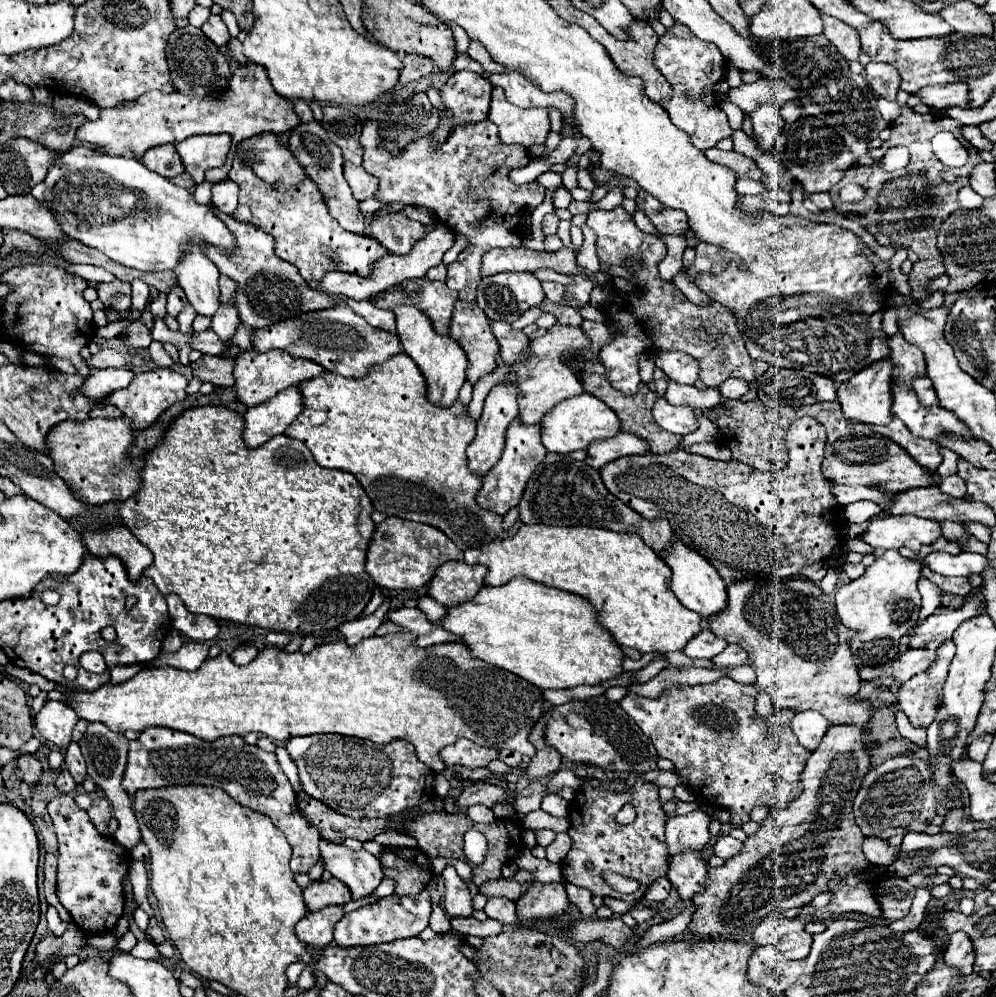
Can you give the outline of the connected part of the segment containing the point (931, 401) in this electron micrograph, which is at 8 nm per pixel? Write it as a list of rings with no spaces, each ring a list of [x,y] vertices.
[[[926,376],[912,382],[912,388],[914,388],[918,400],[922,402],[922,406],[938,406],[938,398],[936,398],[936,392],[932,390],[932,382],[928,382]]]

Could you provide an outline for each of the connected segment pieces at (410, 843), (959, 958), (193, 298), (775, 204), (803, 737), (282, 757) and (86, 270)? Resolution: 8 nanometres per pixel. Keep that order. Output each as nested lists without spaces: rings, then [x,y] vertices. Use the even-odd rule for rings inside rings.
[[[386,830],[384,834],[374,836],[374,840],[382,846],[400,846],[400,848],[416,848],[416,838],[404,834],[404,830]]]
[[[954,934],[950,938],[952,942],[948,944],[946,952],[944,952],[944,964],[956,968],[958,972],[962,974],[972,974],[972,964],[974,964],[974,958],[972,956],[972,944],[970,944],[970,938],[966,934]]]
[[[190,250],[184,262],[174,270],[180,288],[186,292],[188,302],[202,316],[214,316],[222,306],[218,290],[218,268],[214,262],[202,254],[202,250]]]
[[[776,188],[776,190],[766,190],[760,196],[740,196],[736,208],[740,208],[740,212],[754,214],[754,216],[756,212],[770,212],[774,216],[786,216],[788,206],[790,206],[790,194],[784,188]]]
[[[802,710],[792,718],[790,728],[796,734],[798,742],[812,752],[828,730],[828,720],[818,710]]]
[[[278,746],[278,748],[276,748],[276,756],[278,756],[278,764],[280,764],[282,772],[288,776],[294,792],[296,792],[296,794],[302,792],[302,784],[300,784],[300,780],[298,780],[298,770],[296,770],[294,760],[288,756],[288,750],[286,750],[284,746]]]
[[[70,264],[70,266],[66,266],[66,270],[82,276],[82,278],[88,278],[90,282],[110,282],[112,278],[116,278],[112,272],[108,272],[108,270],[100,268],[100,266],[88,266],[88,264],[80,264],[80,266]]]

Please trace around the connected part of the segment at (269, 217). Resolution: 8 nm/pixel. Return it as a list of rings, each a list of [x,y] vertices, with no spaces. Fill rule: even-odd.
[[[238,158],[234,160],[228,178],[240,186],[240,202],[234,216],[246,218],[250,224],[274,236],[276,254],[294,264],[304,280],[322,280],[324,274],[330,270],[352,272],[362,278],[368,278],[372,276],[374,262],[386,254],[384,246],[380,246],[374,238],[346,232],[330,216],[324,196],[320,194],[318,186],[310,180],[300,184],[298,188],[266,184],[264,180],[256,178],[252,170],[240,166]]]

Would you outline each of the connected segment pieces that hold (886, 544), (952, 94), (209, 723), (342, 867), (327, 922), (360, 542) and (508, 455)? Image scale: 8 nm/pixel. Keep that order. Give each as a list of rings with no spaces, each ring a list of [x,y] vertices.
[[[890,516],[876,520],[866,528],[866,534],[862,534],[872,548],[880,546],[886,550],[900,550],[908,540],[932,544],[938,536],[942,536],[940,524],[918,516]]]
[[[954,82],[944,86],[928,86],[918,92],[920,100],[930,108],[970,108],[972,100],[968,98],[968,84],[966,82]]]
[[[398,632],[366,638],[366,642],[356,644],[356,648],[350,648],[346,642],[318,644],[310,654],[286,654],[284,650],[268,646],[246,666],[232,664],[230,656],[222,652],[218,658],[204,660],[194,672],[172,666],[142,668],[134,678],[120,686],[104,684],[94,692],[62,692],[68,696],[68,704],[72,700],[70,706],[76,710],[78,718],[102,722],[114,732],[142,732],[148,726],[166,726],[190,732],[208,742],[230,734],[246,736],[248,732],[256,732],[278,744],[284,744],[294,736],[320,732],[356,736],[376,744],[390,744],[392,740],[404,738],[414,744],[418,758],[434,772],[444,770],[440,750],[454,744],[458,738],[468,738],[484,748],[508,748],[522,756],[536,754],[536,748],[528,742],[528,734],[548,706],[540,688],[508,670],[484,664],[474,658],[462,642],[420,648],[414,640],[416,638],[410,632]]]
[[[320,840],[320,860],[334,878],[352,890],[354,900],[372,894],[382,882],[380,862],[366,850],[350,850],[344,844]]]
[[[326,906],[320,912],[310,912],[296,924],[296,936],[306,946],[324,950],[330,946],[334,924],[342,916],[344,916],[344,912],[340,910],[340,906]]]
[[[198,406],[186,410],[182,416],[178,416],[172,426],[168,428],[164,442],[156,446],[146,456],[146,464],[142,468],[142,486],[140,490],[122,502],[120,516],[128,530],[154,554],[154,564],[144,570],[144,576],[152,578],[156,588],[162,594],[174,592],[180,596],[184,606],[192,614],[206,614],[212,618],[230,620],[236,624],[250,624],[260,626],[274,632],[296,632],[296,634],[314,634],[322,636],[330,630],[336,630],[340,624],[350,622],[360,616],[360,612],[366,608],[366,604],[372,598],[374,592],[374,580],[364,570],[366,566],[366,554],[368,544],[372,540],[372,534],[376,530],[376,524],[372,522],[372,502],[368,494],[364,492],[362,484],[344,470],[326,470],[322,468],[312,452],[300,444],[298,440],[292,440],[290,436],[274,436],[268,444],[258,448],[248,448],[242,438],[244,432],[244,416],[228,410],[224,406]]]
[[[516,418],[508,432],[506,432],[506,446],[502,452],[500,462],[484,476],[484,484],[482,484],[482,492],[478,494],[478,502],[488,508],[494,510],[496,514],[504,516],[510,508],[514,508],[524,494],[524,488],[530,480],[530,476],[534,474],[534,470],[542,464],[542,460],[546,458],[548,450],[540,448],[540,434],[542,434],[542,426],[540,424],[522,424],[520,418]]]

